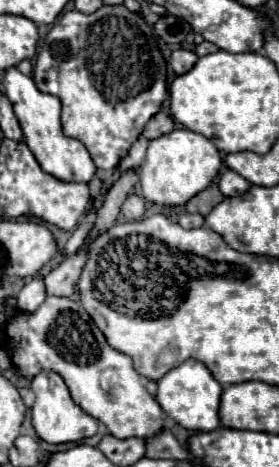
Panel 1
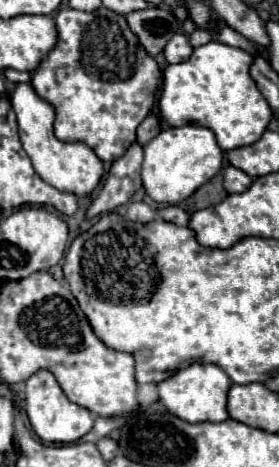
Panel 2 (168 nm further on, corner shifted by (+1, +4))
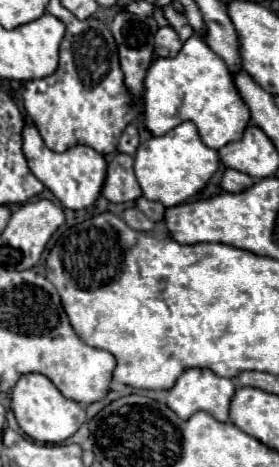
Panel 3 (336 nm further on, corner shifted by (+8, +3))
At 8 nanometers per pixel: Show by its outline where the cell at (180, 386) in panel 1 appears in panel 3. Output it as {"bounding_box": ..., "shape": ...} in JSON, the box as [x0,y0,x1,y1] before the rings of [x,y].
{"bounding_box":[166,369,236,421],"shape":[[[186,369],[178,377],[176,385],[172,389],[168,389],[168,393],[166,393],[166,405],[182,421],[190,419],[198,411],[206,411],[206,413],[210,413],[218,421],[228,421],[228,405],[230,405],[230,399],[234,395],[234,391],[236,391],[236,387],[234,387],[234,383],[230,379],[220,377],[220,375],[212,373],[210,369]]]}

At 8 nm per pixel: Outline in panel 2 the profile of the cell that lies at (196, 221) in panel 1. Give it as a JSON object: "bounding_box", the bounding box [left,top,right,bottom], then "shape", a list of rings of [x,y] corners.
{"bounding_box":[157,206,189,226],"shape":[[[167,206],[167,208],[159,208],[157,214],[165,220],[165,222],[173,222],[177,226],[187,226],[189,224],[189,214],[179,208],[179,206]]]}

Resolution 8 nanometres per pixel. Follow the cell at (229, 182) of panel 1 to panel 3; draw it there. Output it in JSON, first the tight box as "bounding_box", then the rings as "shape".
{"bounding_box":[222,169,254,193],"shape":[[[226,169],[224,177],[222,177],[222,189],[230,191],[230,193],[240,193],[240,191],[248,189],[250,185],[254,185],[254,179],[236,169]]]}

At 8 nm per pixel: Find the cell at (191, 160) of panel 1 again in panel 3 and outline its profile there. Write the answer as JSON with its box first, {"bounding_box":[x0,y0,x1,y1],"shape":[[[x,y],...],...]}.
{"bounding_box":[134,123,218,207],"shape":[[[182,123],[170,133],[150,137],[134,155],[134,173],[142,187],[142,193],[150,201],[160,201],[166,207],[174,207],[194,193],[198,193],[218,169],[218,151],[206,147],[196,131],[194,123]]]}

